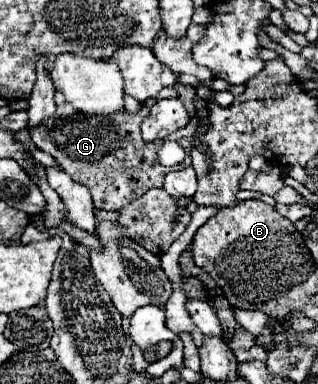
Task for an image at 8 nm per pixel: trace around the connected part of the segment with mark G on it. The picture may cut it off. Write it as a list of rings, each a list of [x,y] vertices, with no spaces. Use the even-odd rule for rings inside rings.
[[[63,104],[53,112],[49,122],[41,122],[41,126],[33,126],[29,132],[31,140],[43,152],[51,154],[75,182],[85,184],[91,190],[95,208],[121,210],[147,190],[163,188],[163,178],[171,170],[191,166],[191,158],[185,158],[185,162],[175,168],[161,166],[157,160],[157,144],[143,142],[129,128],[129,120],[133,118],[141,118],[141,112],[121,112],[109,118],[85,118],[85,114],[73,110],[73,106]]]

